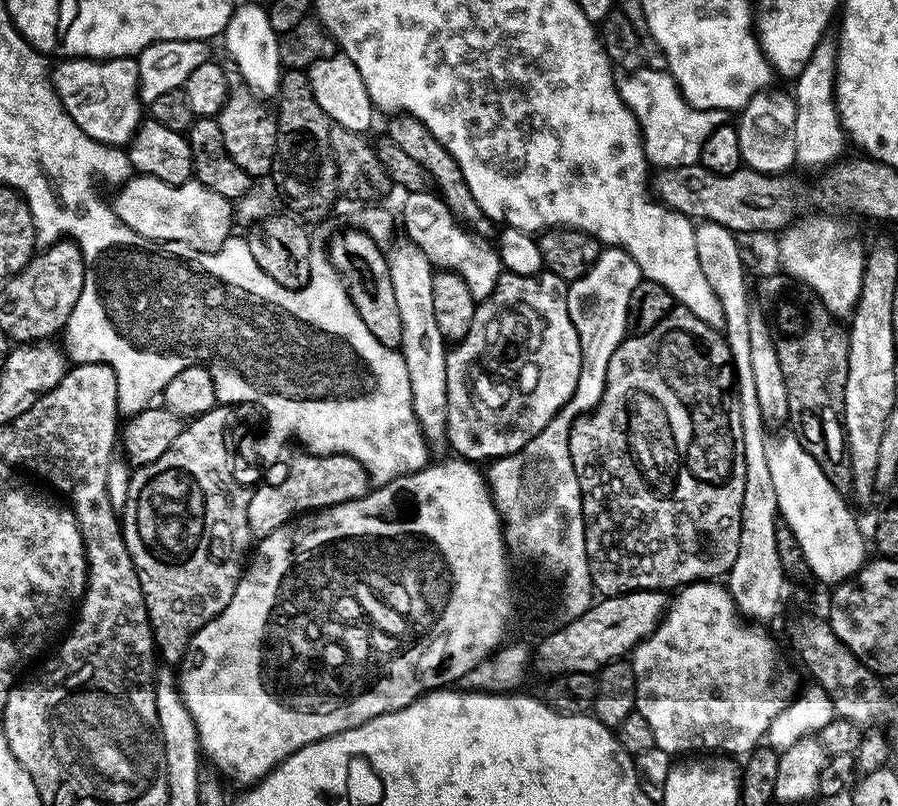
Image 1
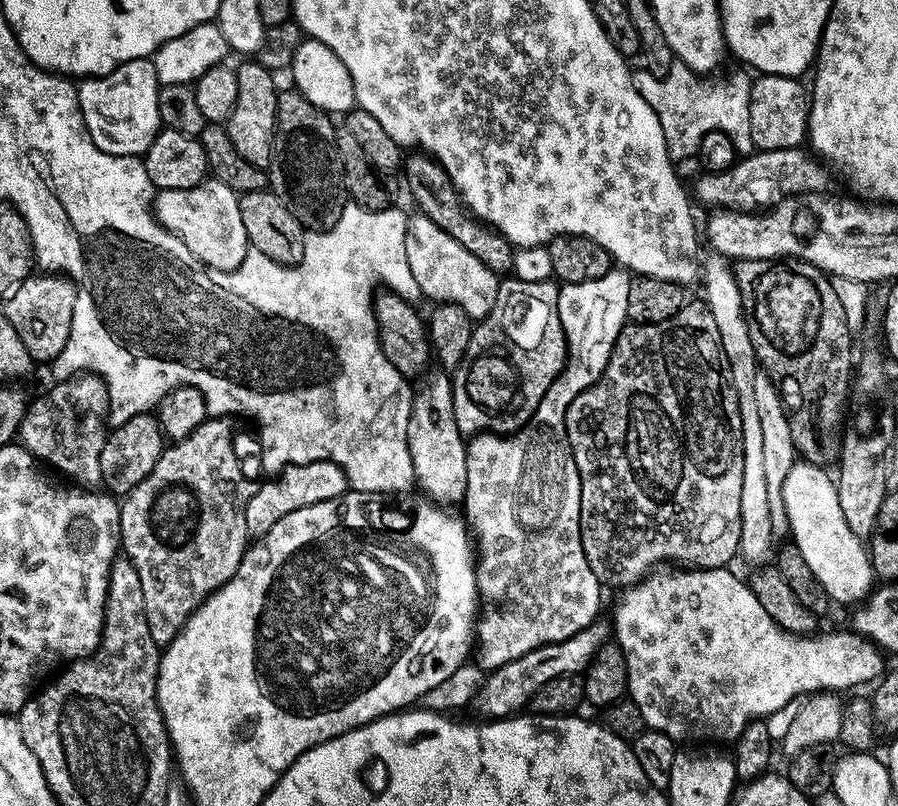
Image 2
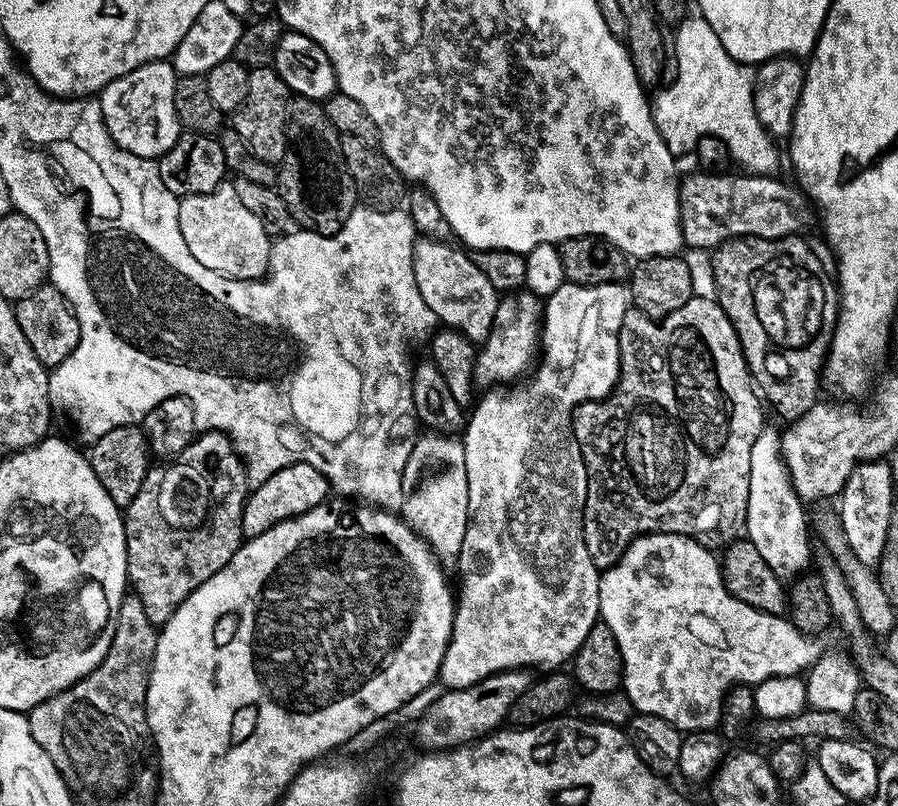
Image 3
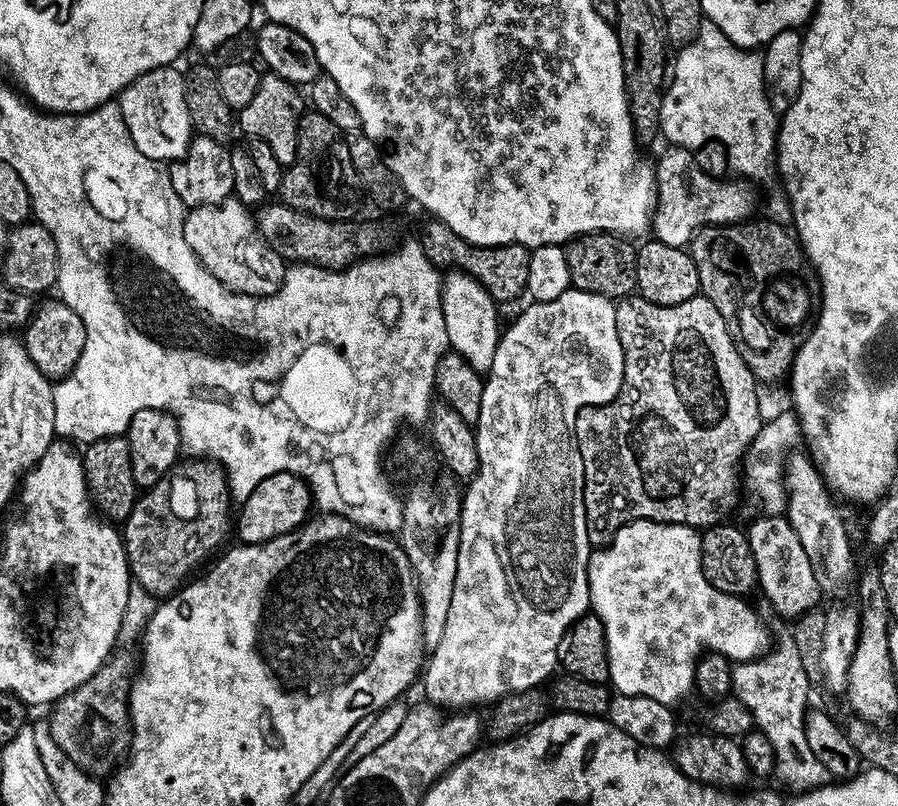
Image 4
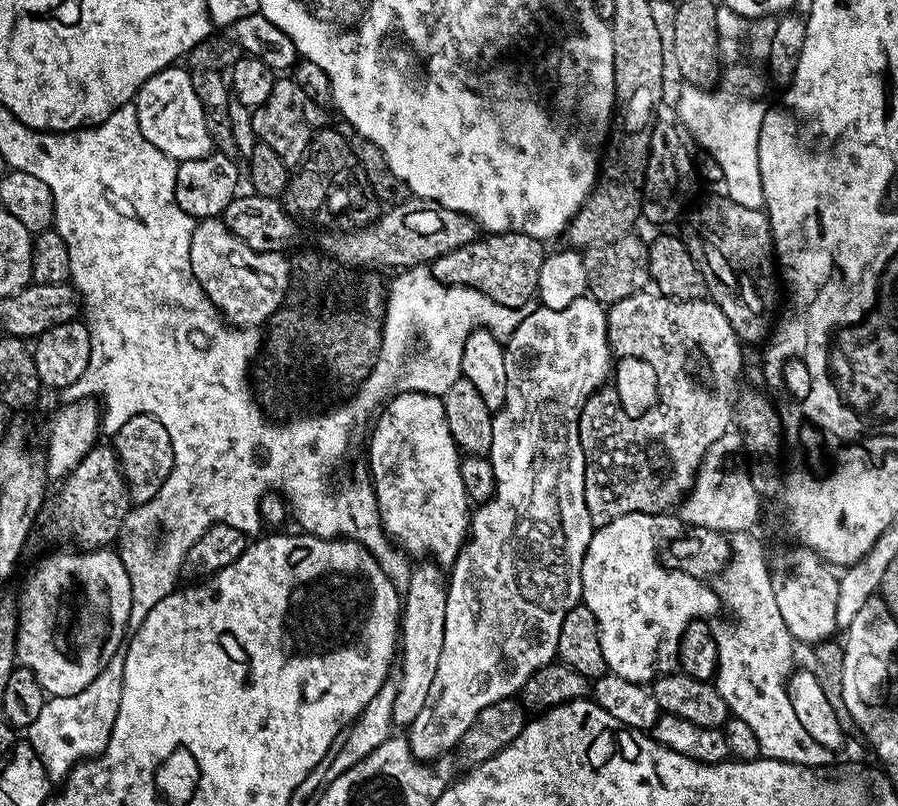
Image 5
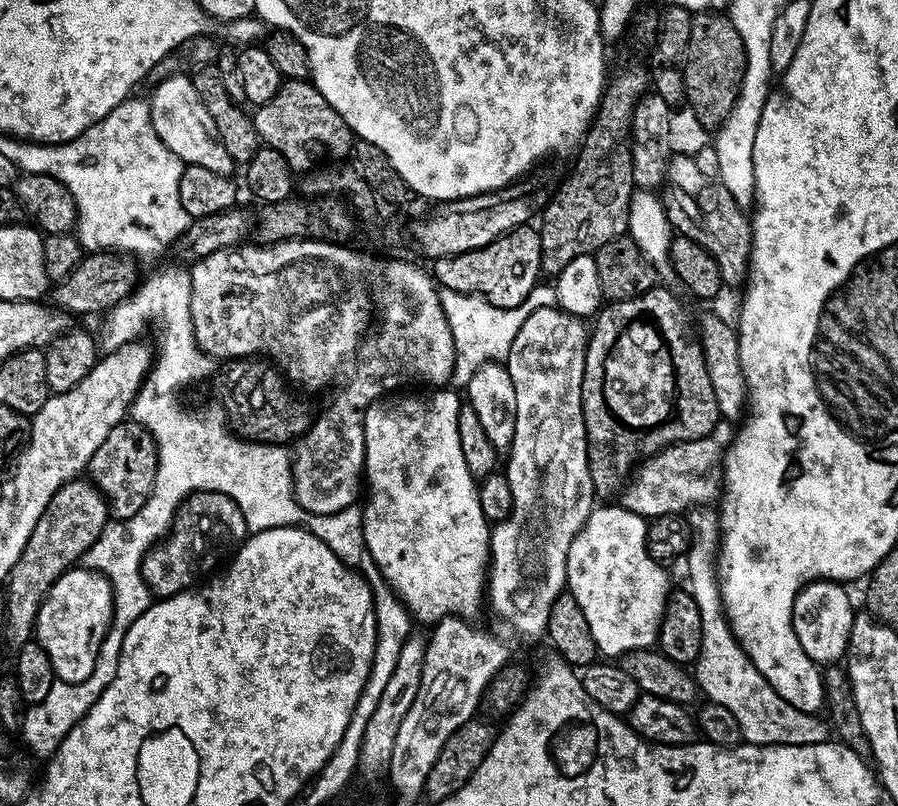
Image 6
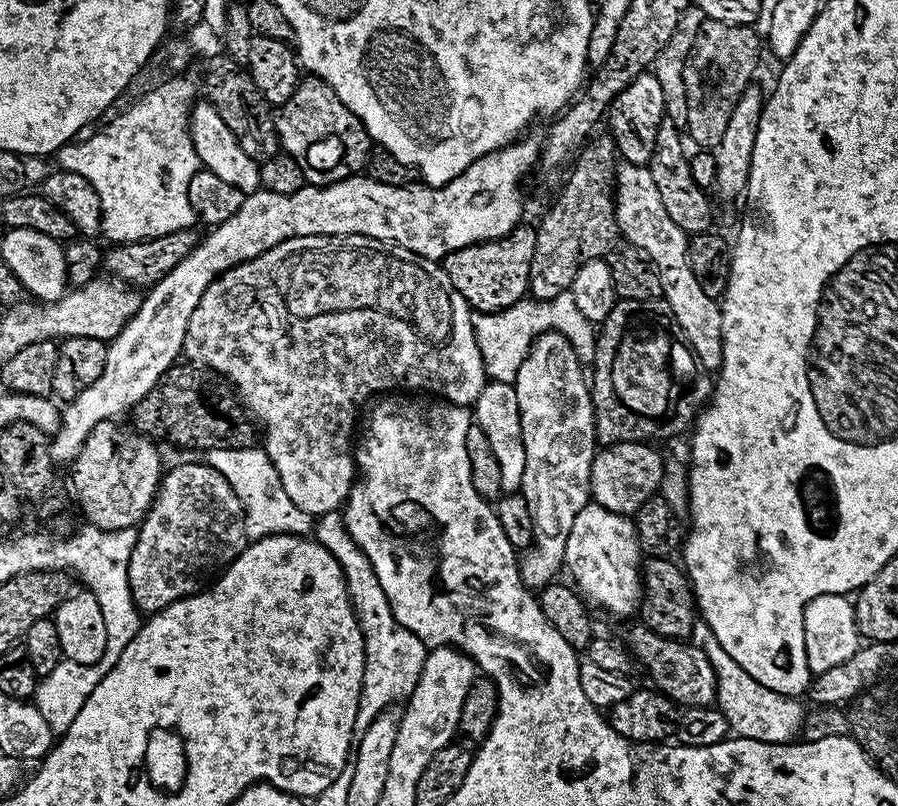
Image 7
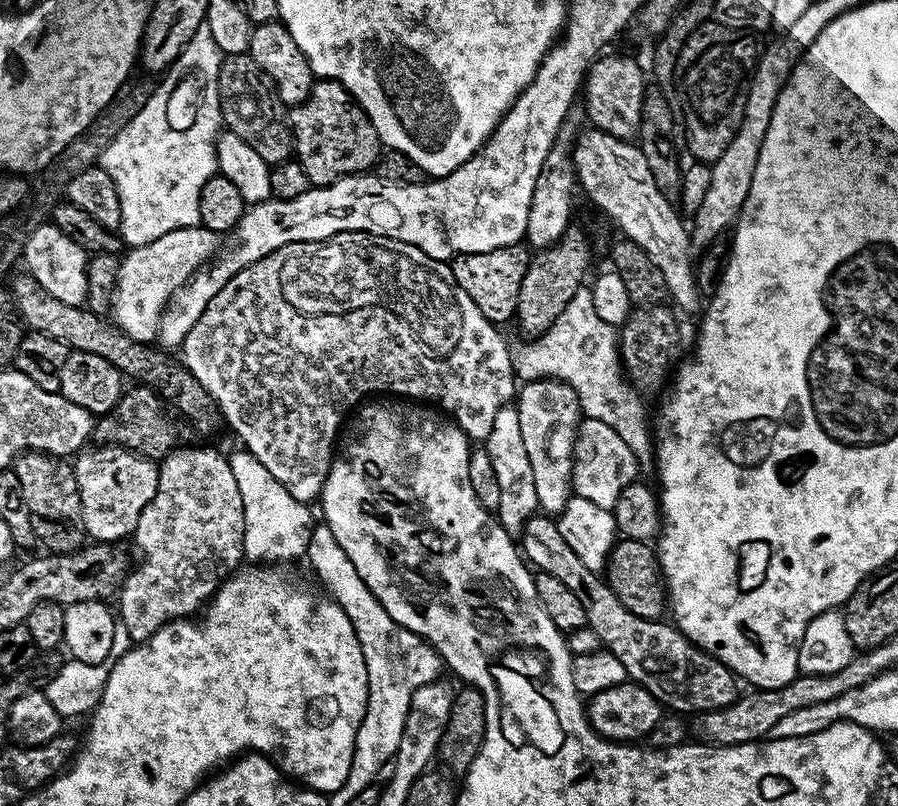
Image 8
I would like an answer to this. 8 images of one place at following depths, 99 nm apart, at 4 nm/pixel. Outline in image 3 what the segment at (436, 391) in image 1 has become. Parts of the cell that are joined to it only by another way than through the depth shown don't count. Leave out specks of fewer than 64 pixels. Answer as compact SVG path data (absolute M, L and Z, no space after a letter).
M431 430L417 435L406 462L402 490L405 492L402 519L420 533L445 565L455 565L460 559L468 525L468 483L463 443L455 435Z

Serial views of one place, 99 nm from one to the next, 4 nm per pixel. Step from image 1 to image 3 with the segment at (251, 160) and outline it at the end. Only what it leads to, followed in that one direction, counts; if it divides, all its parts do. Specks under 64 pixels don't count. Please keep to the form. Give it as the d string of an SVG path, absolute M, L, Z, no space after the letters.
M275 67L253 68L250 83L246 89L246 99L238 110L231 113L230 126L250 146L262 162L280 165L288 149L288 101L290 91L286 82L276 72Z

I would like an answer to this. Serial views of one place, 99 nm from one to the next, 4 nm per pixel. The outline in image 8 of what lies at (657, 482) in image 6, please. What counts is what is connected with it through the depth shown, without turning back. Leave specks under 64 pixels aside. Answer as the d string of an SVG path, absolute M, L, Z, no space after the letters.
M585 418L581 419L580 428L576 431L576 445L572 455L573 493L594 502L594 506L602 506L611 510L614 502L618 502L618 494L622 494L622 490L626 490L626 486L630 486L630 482L637 479L637 476L637 461L626 442L622 442L618 434L605 423Z

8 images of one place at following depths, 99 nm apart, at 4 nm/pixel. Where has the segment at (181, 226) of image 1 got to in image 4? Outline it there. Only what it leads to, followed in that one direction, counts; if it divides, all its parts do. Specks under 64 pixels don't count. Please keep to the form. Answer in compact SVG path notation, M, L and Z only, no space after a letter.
M229 198L223 200L221 204L191 209L184 217L184 233L190 250L194 250L201 266L210 274L214 274L214 278L218 278L218 282L222 282L232 292L244 292L254 297L271 296L274 285L284 279L286 271L284 257L279 256L265 242L260 231L256 229L256 222L250 208L238 199Z

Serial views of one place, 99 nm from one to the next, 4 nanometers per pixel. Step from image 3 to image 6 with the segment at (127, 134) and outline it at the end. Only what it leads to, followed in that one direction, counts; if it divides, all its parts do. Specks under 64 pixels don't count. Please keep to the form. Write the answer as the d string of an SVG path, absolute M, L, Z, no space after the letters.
M171 76L155 85L151 91L148 109L160 141L185 165L206 166L206 170L214 170L214 174L232 176L234 162L230 154L226 154L226 146L222 146L214 118L210 118L210 110L206 110L202 98L198 98L198 90L192 85L191 79L187 76Z

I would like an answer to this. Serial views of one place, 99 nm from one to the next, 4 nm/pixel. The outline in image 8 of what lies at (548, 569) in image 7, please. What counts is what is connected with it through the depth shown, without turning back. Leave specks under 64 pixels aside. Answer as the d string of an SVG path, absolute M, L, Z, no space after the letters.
M556 379L529 380L519 389L514 400L518 410L518 426L522 426L522 442L526 445L526 455L534 470L534 490L538 490L539 511L544 514L559 514L568 505L572 490L572 455L576 445L576 431L580 428L582 415L579 396L570 385Z

